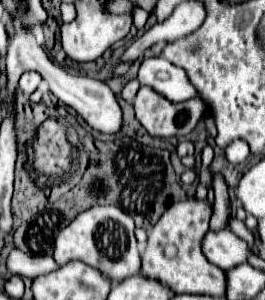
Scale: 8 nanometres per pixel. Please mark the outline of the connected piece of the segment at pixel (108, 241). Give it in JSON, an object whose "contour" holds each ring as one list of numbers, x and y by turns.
{"contour":[[93,206,89,210,83,210,67,228,57,234,53,258,59,264,79,260,99,270,105,278,111,280,111,284,135,276,141,270,141,256,137,250,133,218,125,214,119,206]]}

